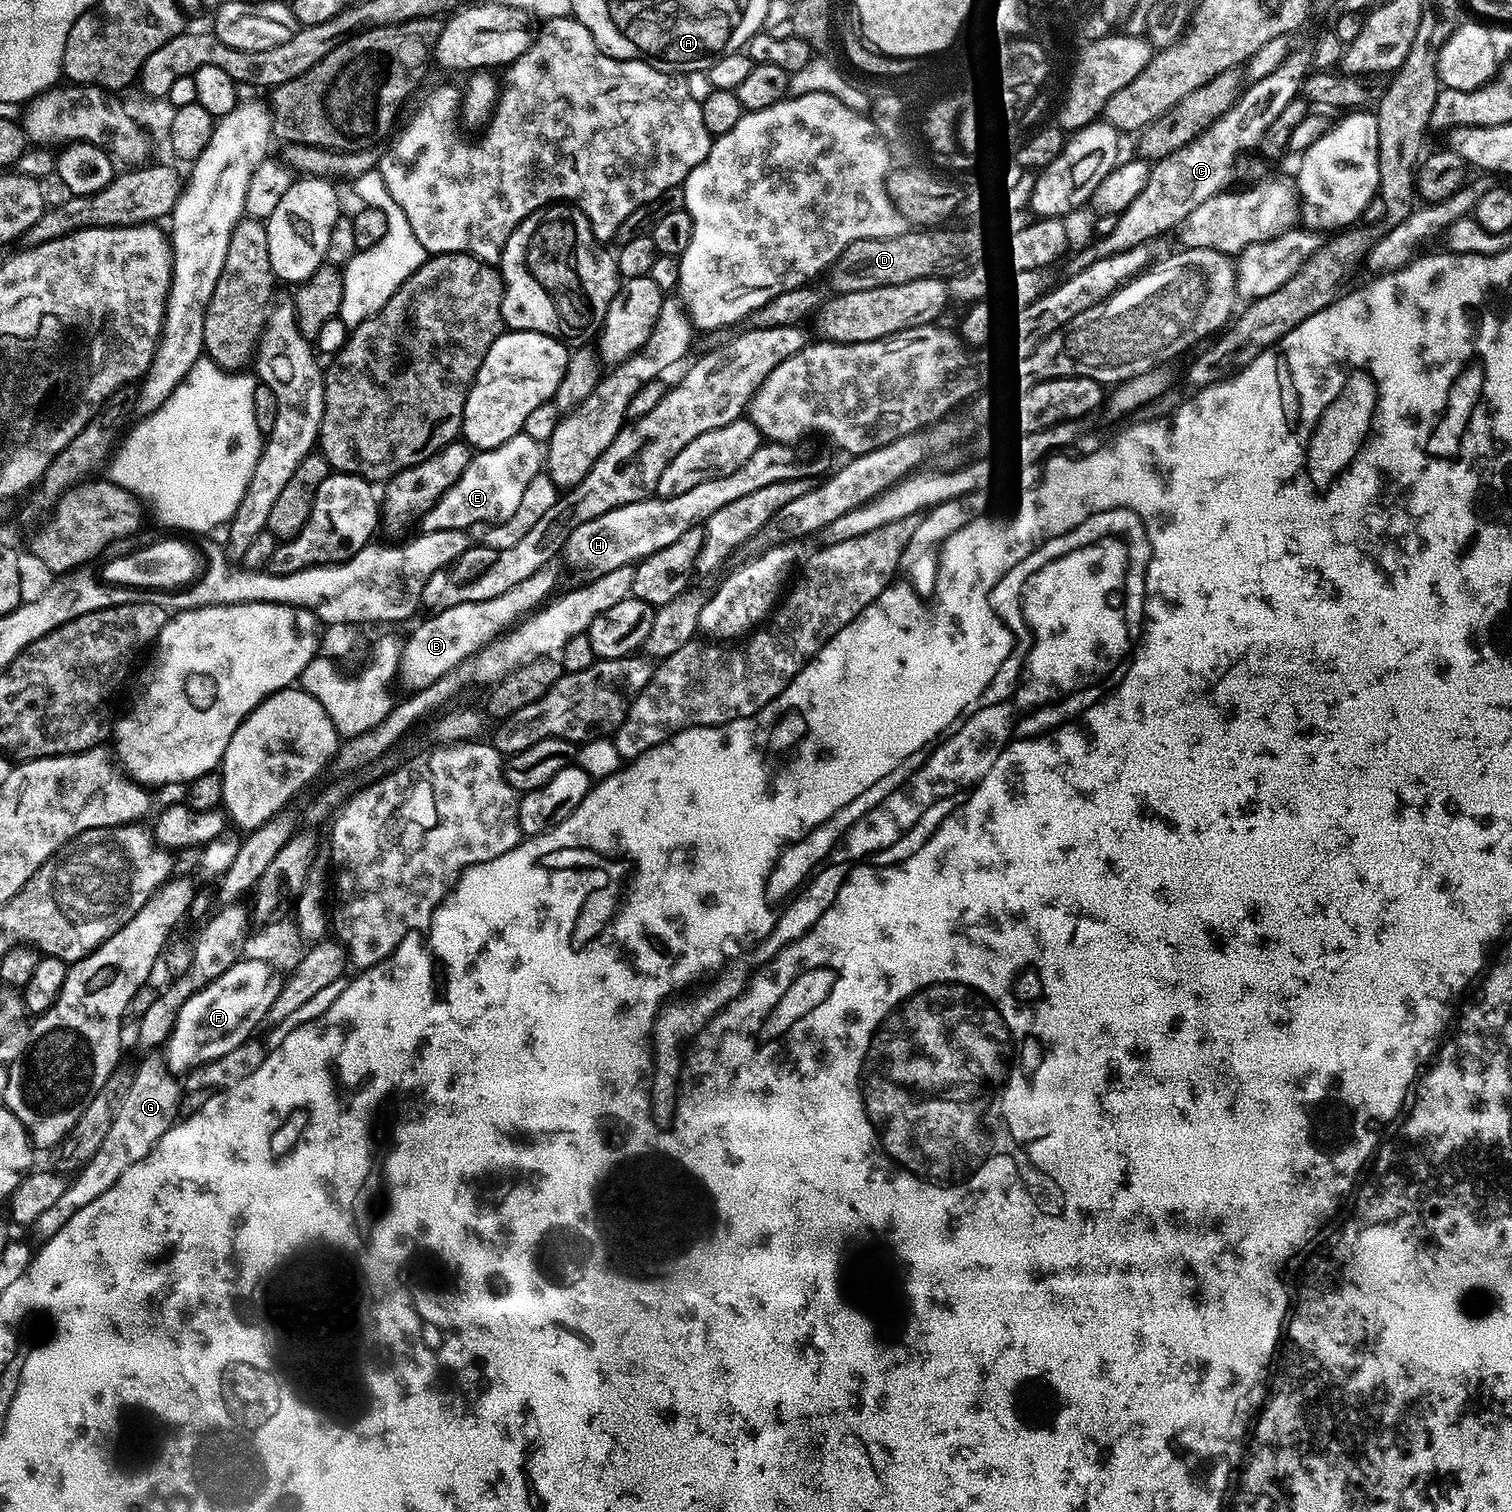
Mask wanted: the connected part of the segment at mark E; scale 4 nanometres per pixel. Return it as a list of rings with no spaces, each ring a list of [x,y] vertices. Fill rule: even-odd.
[[[523,434],[502,442],[502,446],[497,448],[477,451],[458,478],[458,482],[454,482],[454,486],[450,486],[450,490],[442,493],[440,500],[423,515],[423,531],[433,532],[434,530],[454,530],[455,528],[466,530],[474,523],[494,525],[509,519],[522,499],[520,490],[526,490],[526,488],[522,488],[522,484],[526,480],[524,474],[528,474],[530,477],[530,474],[534,474],[534,468],[543,469],[544,467],[545,449],[542,444]],[[498,462],[504,462],[504,464],[514,462],[514,468],[506,468],[508,472],[512,470],[514,484],[512,484],[512,488],[506,488],[506,496],[504,498],[500,496],[500,500],[498,500],[498,470],[504,470],[504,466],[500,468]],[[516,462],[524,462],[526,466],[520,468]]]

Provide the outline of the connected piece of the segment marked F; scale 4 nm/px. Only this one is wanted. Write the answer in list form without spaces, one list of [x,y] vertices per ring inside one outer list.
[[[241,958],[236,964],[182,1006],[166,1041],[166,1059],[173,1073],[187,1074],[192,1068],[230,1054],[234,1046],[253,1039],[256,1027],[268,1019],[270,1006],[280,993],[281,973],[273,963]]]

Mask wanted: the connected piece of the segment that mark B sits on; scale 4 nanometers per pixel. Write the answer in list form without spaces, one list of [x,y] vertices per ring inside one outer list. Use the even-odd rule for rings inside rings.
[[[550,568],[536,571],[530,578],[518,582],[517,586],[506,590],[497,598],[486,599],[482,602],[459,603],[457,606],[435,611],[432,617],[422,621],[407,640],[405,638],[403,641],[397,667],[397,683],[400,682],[406,689],[404,691],[409,693],[425,689],[426,686],[433,685],[450,669],[456,668],[462,661],[486,647],[492,640],[497,639],[549,599],[554,586],[552,571],[553,569]]]

